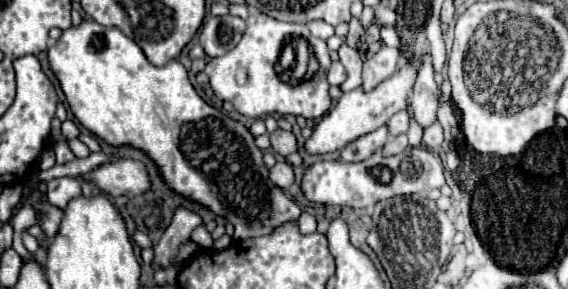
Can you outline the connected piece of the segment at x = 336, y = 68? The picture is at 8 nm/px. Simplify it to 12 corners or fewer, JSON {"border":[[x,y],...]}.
{"border":[[333,62],[327,72],[327,82],[339,86],[345,80],[341,62]]}

